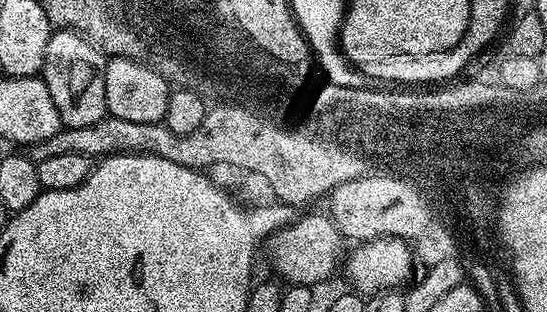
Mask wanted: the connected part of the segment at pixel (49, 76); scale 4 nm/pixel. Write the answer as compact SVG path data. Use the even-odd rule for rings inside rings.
M54 30L47 41L47 57L41 67L40 78L44 79L51 93L51 101L55 101L55 109L59 109L64 126L95 125L95 121L106 118L106 62L100 48L78 30Z

